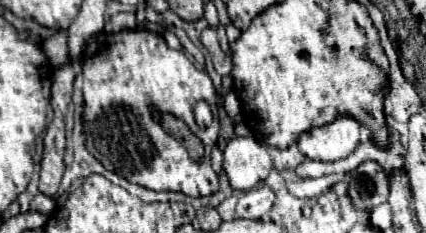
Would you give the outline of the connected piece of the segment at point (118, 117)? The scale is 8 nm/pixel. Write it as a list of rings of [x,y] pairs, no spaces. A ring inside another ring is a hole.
[[[143,28],[93,35],[83,49],[83,95],[85,147],[105,169],[153,191],[181,191],[201,197],[219,189],[209,157],[219,133],[213,81],[205,71],[195,69],[183,51],[169,49],[161,35]],[[197,101],[207,101],[213,111],[213,123],[205,129],[195,123],[193,111]],[[153,113],[171,113],[183,119],[203,141],[205,157],[193,161],[187,149],[163,129]]]

